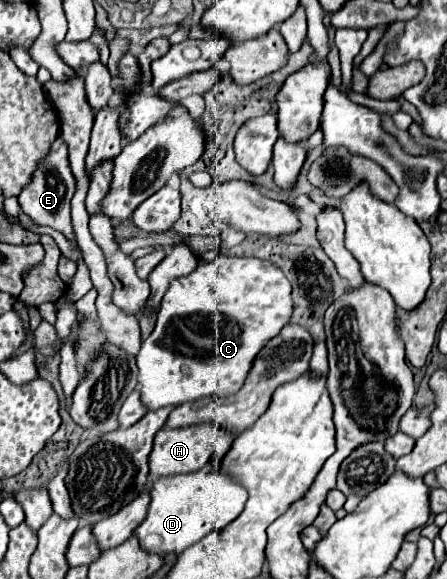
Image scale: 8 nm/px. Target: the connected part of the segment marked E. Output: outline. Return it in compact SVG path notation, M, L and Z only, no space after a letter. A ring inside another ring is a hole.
M54 140L50 146L50 152L38 162L38 166L32 174L32 180L24 186L18 200L20 200L22 210L36 224L60 230L68 240L74 242L74 232L72 232L72 224L70 224L70 200L72 200L74 190L76 190L76 184L74 184L74 176L70 172L70 164L68 164L68 148L66 148L64 140Z

